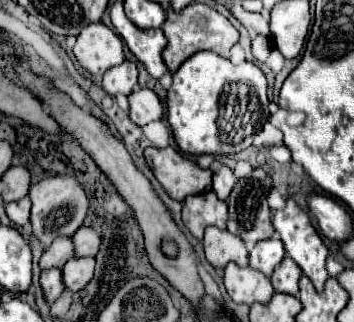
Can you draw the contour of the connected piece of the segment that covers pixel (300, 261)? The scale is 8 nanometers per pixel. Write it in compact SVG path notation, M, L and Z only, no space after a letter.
M285 200L285 208L273 212L273 228L277 230L281 242L285 244L287 256L291 256L295 260L295 264L303 270L305 276L309 276L309 280L313 282L315 290L321 292L321 286L325 284L325 280L329 278L327 270L325 270L325 258L327 258L327 246L323 244L321 236L317 234L317 230L313 228L307 212L295 202L295 200Z

